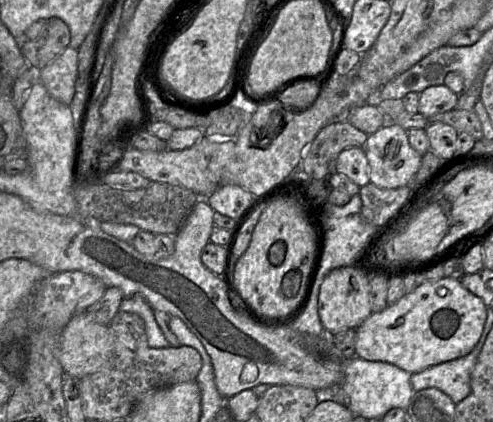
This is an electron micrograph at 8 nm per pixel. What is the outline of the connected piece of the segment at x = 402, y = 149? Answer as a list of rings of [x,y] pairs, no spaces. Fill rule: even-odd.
[[[397,124],[383,125],[368,135],[362,146],[369,164],[369,180],[379,188],[397,188],[406,185],[417,173],[422,155],[411,147],[407,130]]]

